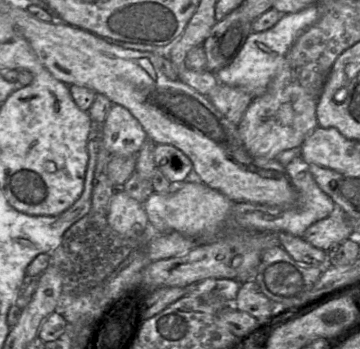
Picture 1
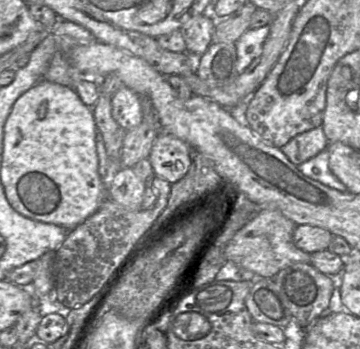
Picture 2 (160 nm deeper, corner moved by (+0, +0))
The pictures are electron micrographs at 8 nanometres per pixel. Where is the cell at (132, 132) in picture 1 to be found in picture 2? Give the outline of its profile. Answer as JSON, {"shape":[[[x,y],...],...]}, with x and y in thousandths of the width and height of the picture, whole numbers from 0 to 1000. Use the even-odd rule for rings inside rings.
{"shape":[[[356,249],[331,255],[311,275],[311,332],[347,372],[358,375],[392,355],[397,335],[386,272]]]}

